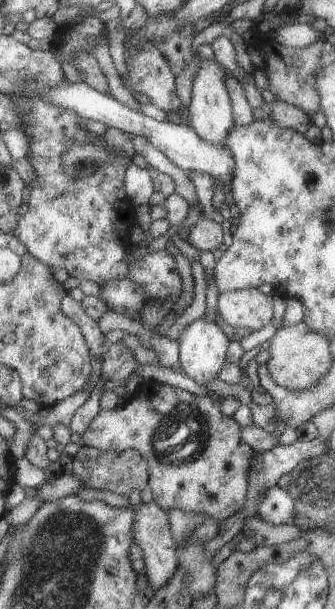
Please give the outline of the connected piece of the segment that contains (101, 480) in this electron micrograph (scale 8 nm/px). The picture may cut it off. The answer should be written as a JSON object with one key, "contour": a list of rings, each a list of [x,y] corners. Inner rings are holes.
{"contour":[[[83,445],[74,456],[73,473],[83,479],[84,488],[104,489],[112,491],[116,495],[124,495],[124,497],[128,497],[130,491],[134,491],[134,489],[140,492],[147,487],[147,461],[132,448],[126,448],[123,451],[106,450],[102,452],[92,446]]]}

